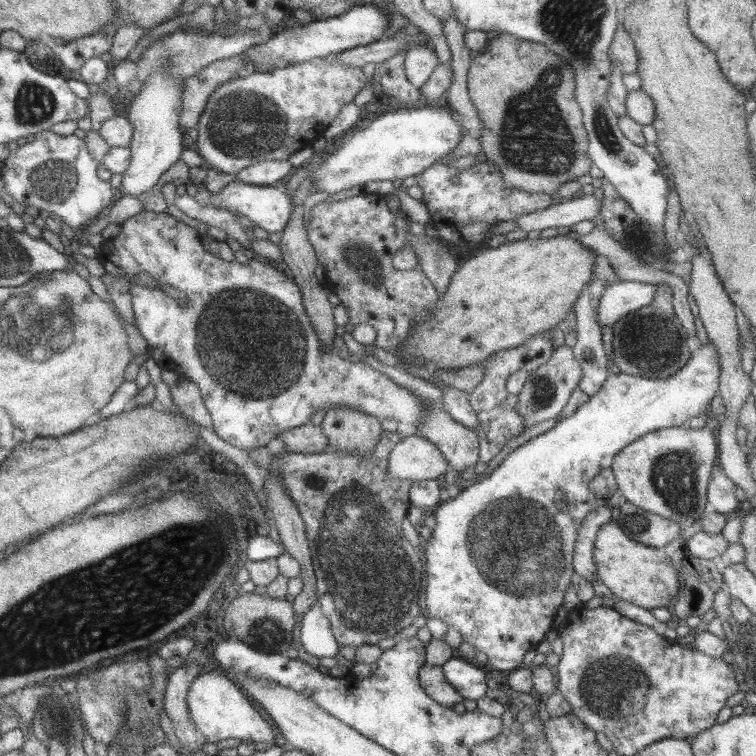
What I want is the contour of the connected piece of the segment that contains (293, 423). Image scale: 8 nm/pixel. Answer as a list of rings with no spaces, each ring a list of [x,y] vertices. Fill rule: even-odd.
[[[143,210],[140,214],[135,214],[125,219],[125,222],[121,222],[119,226],[121,228],[119,234],[101,243],[99,250],[96,251],[95,259],[103,266],[103,269],[107,273],[130,282],[128,292],[132,301],[134,325],[147,343],[150,358],[155,361],[160,369],[172,371],[176,375],[180,375],[197,385],[203,399],[203,404],[211,417],[211,430],[222,441],[245,451],[263,447],[271,438],[276,438],[284,430],[302,425],[313,412],[325,408],[325,406],[328,408],[331,406],[347,406],[347,408],[361,410],[361,412],[374,416],[380,421],[385,420],[385,418],[392,418],[407,433],[412,432],[421,424],[421,414],[425,414],[425,405],[423,405],[423,401],[421,401],[419,396],[414,395],[407,388],[396,385],[385,374],[381,374],[381,372],[378,372],[375,368],[371,368],[371,366],[367,366],[364,362],[350,362],[348,359],[339,358],[333,352],[324,352],[322,354],[321,341],[319,341],[317,333],[313,331],[309,317],[305,314],[299,288],[295,285],[294,280],[289,280],[287,274],[273,262],[259,257],[249,257],[249,264],[239,264],[235,260],[225,262],[225,260],[218,258],[217,255],[209,254],[209,252],[203,250],[200,236],[196,230],[169,216],[165,211],[155,214],[153,211]],[[139,272],[149,273],[154,280],[157,280],[157,284],[163,282],[167,286],[173,286],[173,288],[179,290],[187,298],[187,301],[181,304],[181,302],[177,302],[177,300],[166,296],[158,288],[155,290],[155,288],[138,286],[138,283],[135,280],[131,281],[130,278]]]

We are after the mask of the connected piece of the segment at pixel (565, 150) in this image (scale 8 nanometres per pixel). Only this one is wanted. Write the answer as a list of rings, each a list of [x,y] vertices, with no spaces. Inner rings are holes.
[[[499,33],[482,50],[472,54],[466,74],[466,87],[481,120],[481,158],[498,168],[507,186],[525,192],[549,194],[557,199],[559,184],[588,174],[592,162],[587,155],[588,140],[581,122],[581,109],[573,93],[573,69],[557,54],[549,50],[545,52],[545,45]]]

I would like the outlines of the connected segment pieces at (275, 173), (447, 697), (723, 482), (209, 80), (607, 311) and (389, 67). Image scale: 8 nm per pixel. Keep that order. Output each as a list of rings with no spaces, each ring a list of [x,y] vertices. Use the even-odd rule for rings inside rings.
[[[287,159],[263,160],[241,168],[234,180],[255,186],[274,186],[286,180],[293,171]]]
[[[421,665],[418,672],[421,688],[437,705],[453,709],[453,705],[463,703],[463,698],[446,680],[442,666]]]
[[[715,470],[711,472],[707,483],[706,501],[711,503],[718,513],[729,516],[738,505],[733,490],[735,490],[735,484],[723,474],[722,470]]]
[[[245,54],[209,62],[183,81],[179,124],[183,130],[196,128],[209,95],[225,81],[246,72]]]
[[[616,281],[603,292],[597,306],[597,324],[613,326],[617,318],[648,306],[654,298],[655,285],[634,281]]]
[[[401,48],[397,54],[389,56],[377,68],[379,86],[381,86],[381,92],[385,96],[397,98],[399,102],[405,105],[405,108],[416,108],[422,105],[423,100],[419,93],[420,90],[409,84],[409,81],[405,78],[403,68],[405,53],[405,48]]]

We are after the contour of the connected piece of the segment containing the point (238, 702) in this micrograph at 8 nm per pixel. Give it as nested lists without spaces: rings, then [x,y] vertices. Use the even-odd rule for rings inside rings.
[[[217,671],[202,672],[193,678],[186,695],[186,706],[191,721],[199,733],[203,734],[207,744],[216,744],[225,739],[250,740],[257,746],[275,744],[275,734],[267,720],[255,710],[247,696],[225,675]]]

